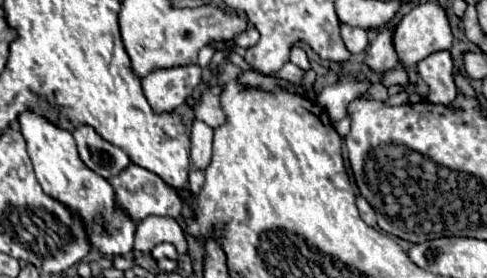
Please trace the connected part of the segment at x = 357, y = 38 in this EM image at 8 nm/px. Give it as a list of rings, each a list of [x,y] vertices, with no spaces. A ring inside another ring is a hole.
[[[342,24],[342,40],[346,44],[346,48],[352,52],[352,54],[360,54],[366,50],[368,46],[368,36],[362,28],[354,28],[354,26],[348,26],[348,24]]]

